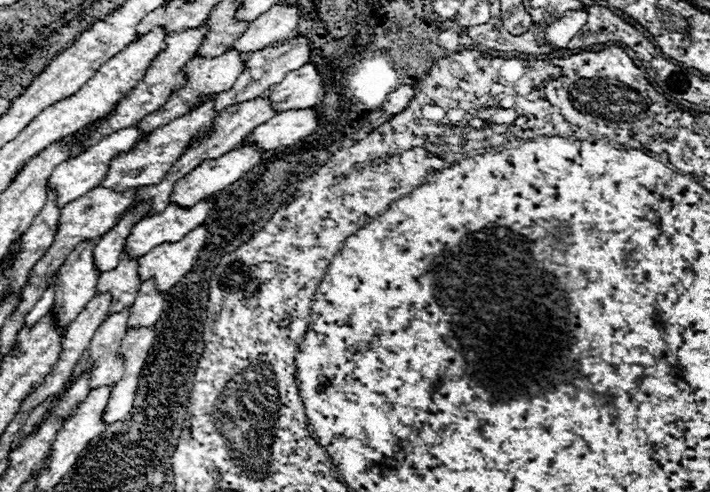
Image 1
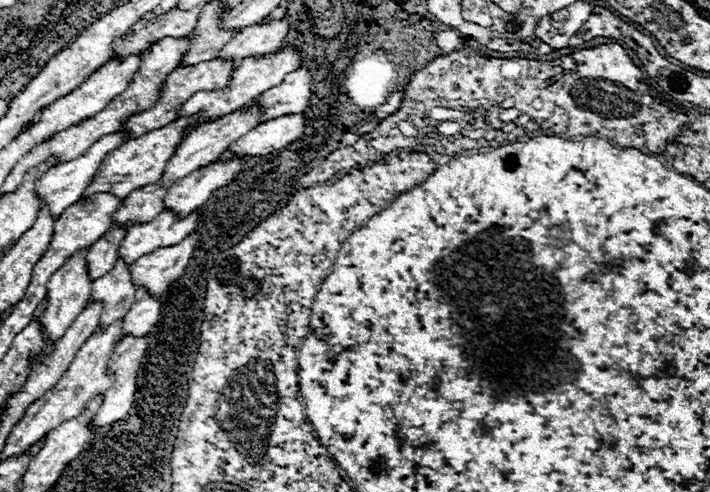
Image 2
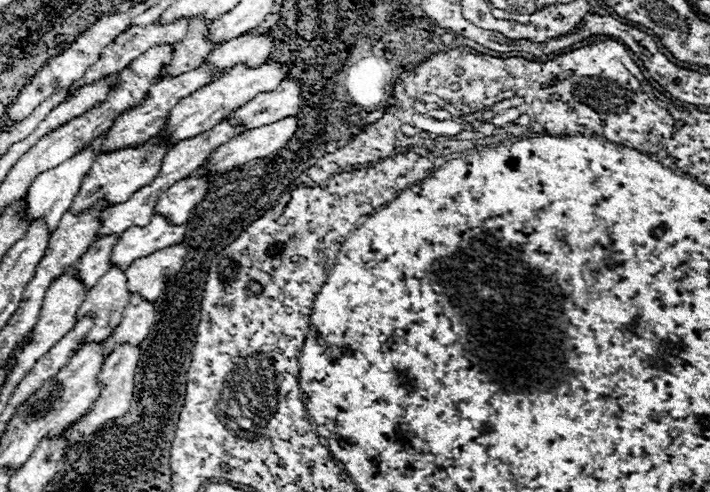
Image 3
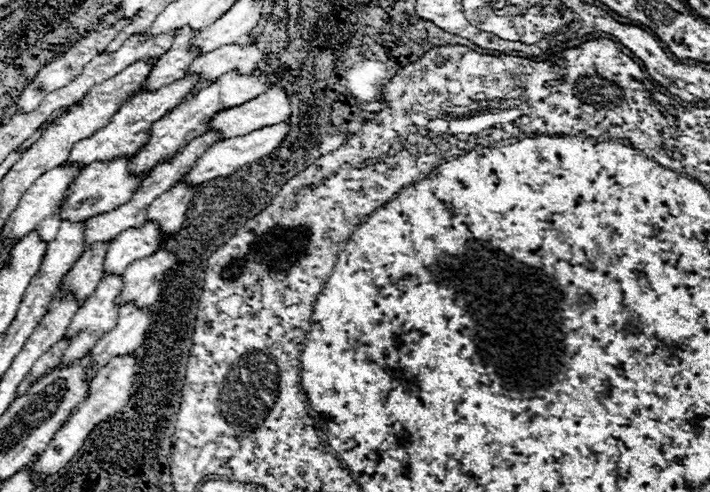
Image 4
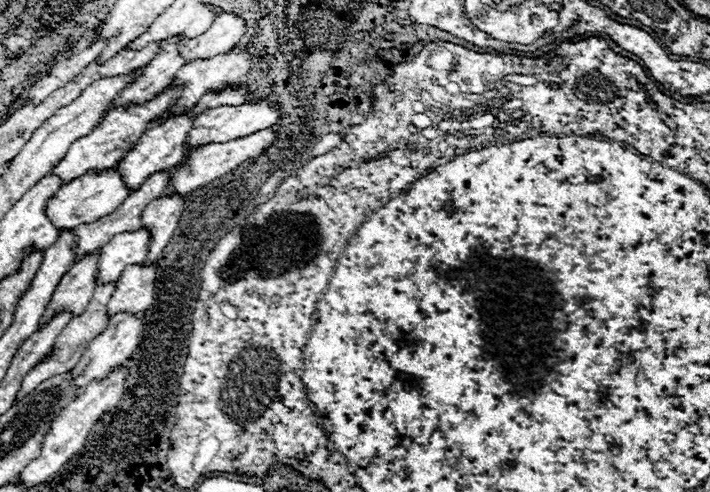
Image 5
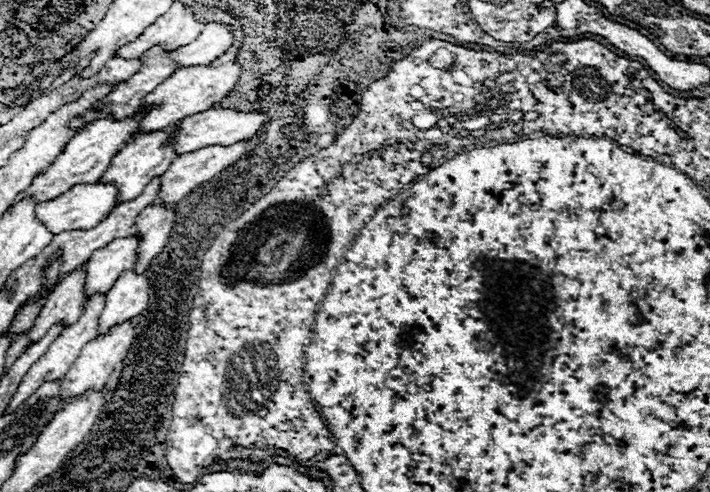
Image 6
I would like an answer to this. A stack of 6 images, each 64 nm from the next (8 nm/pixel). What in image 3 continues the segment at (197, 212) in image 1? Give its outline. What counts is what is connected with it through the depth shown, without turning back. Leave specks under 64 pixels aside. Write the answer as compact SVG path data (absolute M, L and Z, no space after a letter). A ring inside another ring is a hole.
M154 216L154 220L146 224L146 228L128 228L120 234L118 244L114 246L114 264L126 270L134 260L182 242L188 228L188 222L174 226L166 216Z

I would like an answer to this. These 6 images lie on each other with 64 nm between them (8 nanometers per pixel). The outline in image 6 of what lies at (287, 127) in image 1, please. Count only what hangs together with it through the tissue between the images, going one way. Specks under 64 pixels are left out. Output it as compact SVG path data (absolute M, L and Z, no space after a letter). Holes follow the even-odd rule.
M252 136L248 140L240 140L240 142L230 144L230 146L206 146L206 148L200 148L196 152L188 152L188 154L178 156L178 160L174 160L174 164L170 164L170 168L162 174L162 192L158 192L158 200L166 202L166 204L180 202L190 190L194 190L202 182L212 180L216 174L220 174L222 170L226 170L228 166L238 162L242 156L246 156L258 144L260 144L260 138Z

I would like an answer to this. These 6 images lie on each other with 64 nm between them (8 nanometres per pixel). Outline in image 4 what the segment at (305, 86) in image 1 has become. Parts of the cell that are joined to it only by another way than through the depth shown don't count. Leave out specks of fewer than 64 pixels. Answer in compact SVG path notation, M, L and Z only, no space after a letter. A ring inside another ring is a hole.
M274 86L270 88L268 92L256 96L254 100L238 106L238 108L228 108L228 110L222 110L214 116L214 122L212 122L212 128L220 130L224 138L234 138L234 136L242 136L242 134L248 134L248 132L254 132L258 128L264 128L264 126L272 126L272 124L278 124L278 122L284 122L290 118L290 98L286 94L284 88L280 86Z

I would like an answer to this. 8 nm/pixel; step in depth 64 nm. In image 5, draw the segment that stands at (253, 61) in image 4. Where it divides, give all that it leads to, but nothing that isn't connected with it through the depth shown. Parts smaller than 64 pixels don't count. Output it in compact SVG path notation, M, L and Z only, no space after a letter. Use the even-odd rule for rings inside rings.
M228 50L228 52L222 52L222 54L216 54L212 58L206 58L206 60L192 60L186 64L186 68L182 68L182 72L178 72L178 76L172 80L170 86L176 86L180 82L186 84L184 88L184 94L182 98L178 98L176 104L172 104L168 108L166 114L180 114L184 110L190 110L198 100L200 96L206 92L206 90L218 90L218 88L224 88L226 84L238 84L238 82L244 82L246 74L250 72L250 54L248 52L242 52L242 50Z

